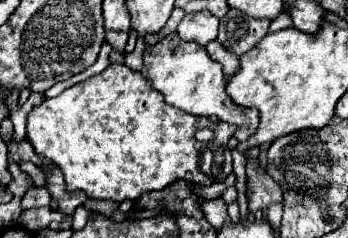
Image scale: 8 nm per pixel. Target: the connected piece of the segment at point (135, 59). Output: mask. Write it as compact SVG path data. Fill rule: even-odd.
M139 36L136 41L135 49L125 55L124 64L132 70L140 71L143 66L143 52L145 48L145 40L143 36Z

